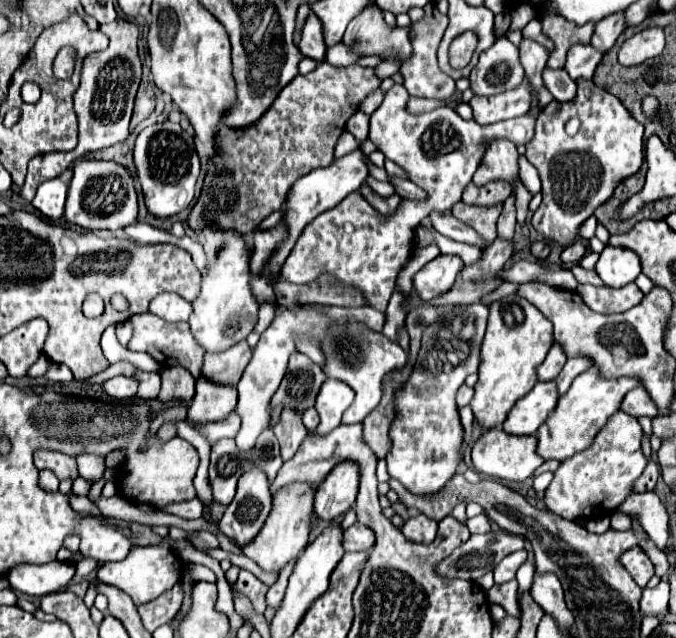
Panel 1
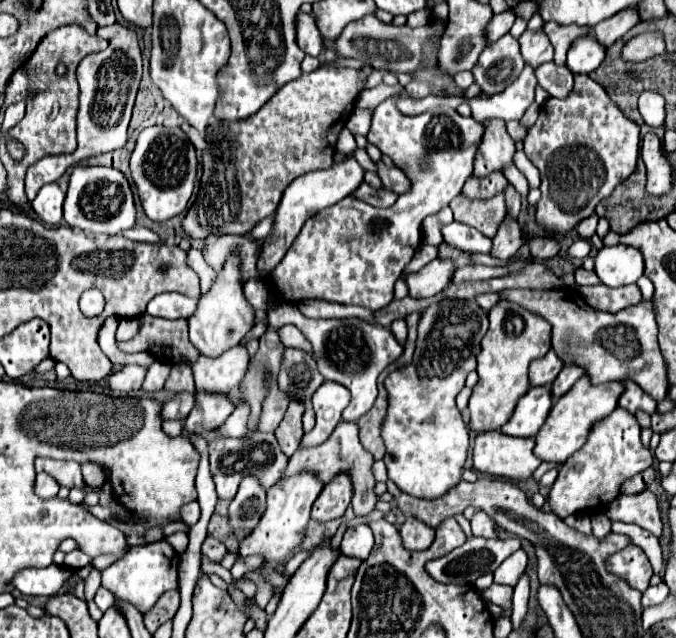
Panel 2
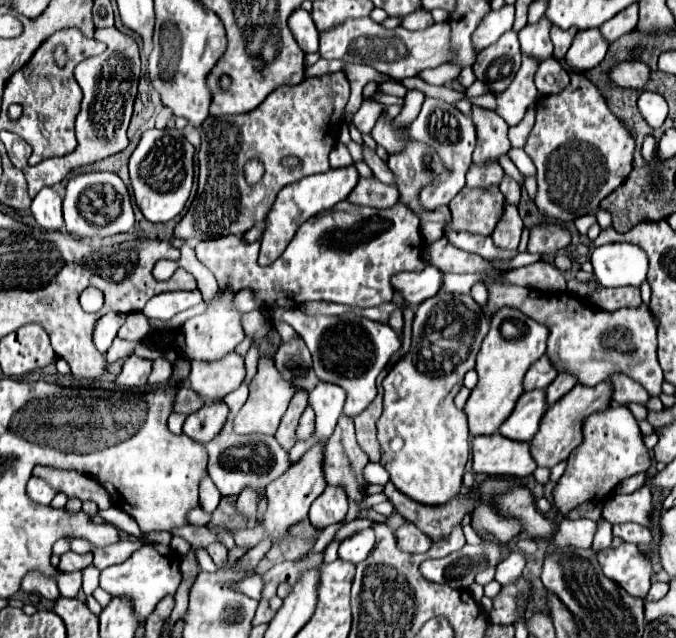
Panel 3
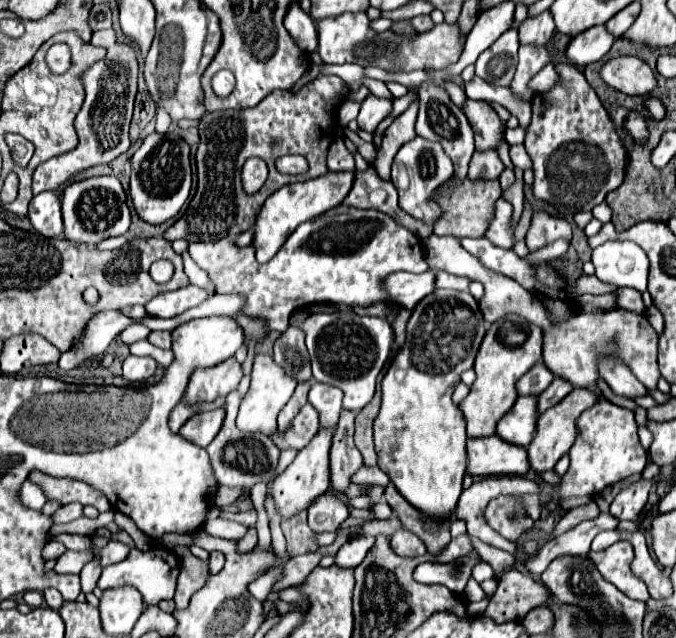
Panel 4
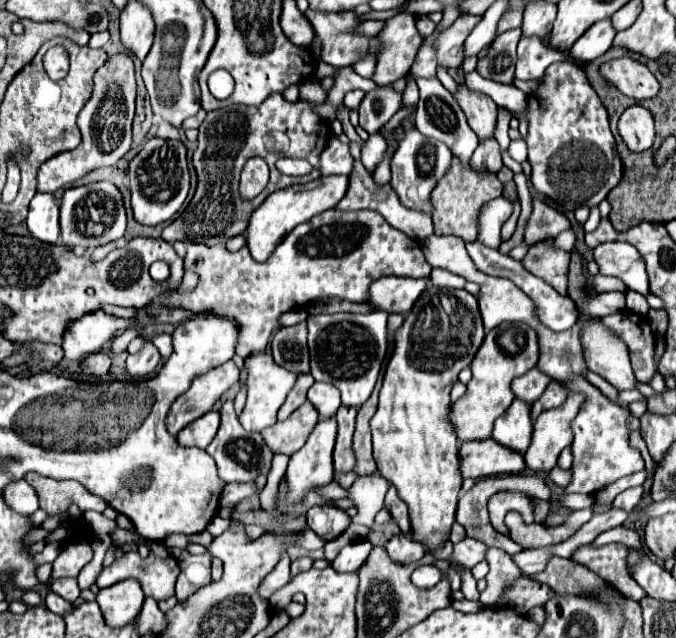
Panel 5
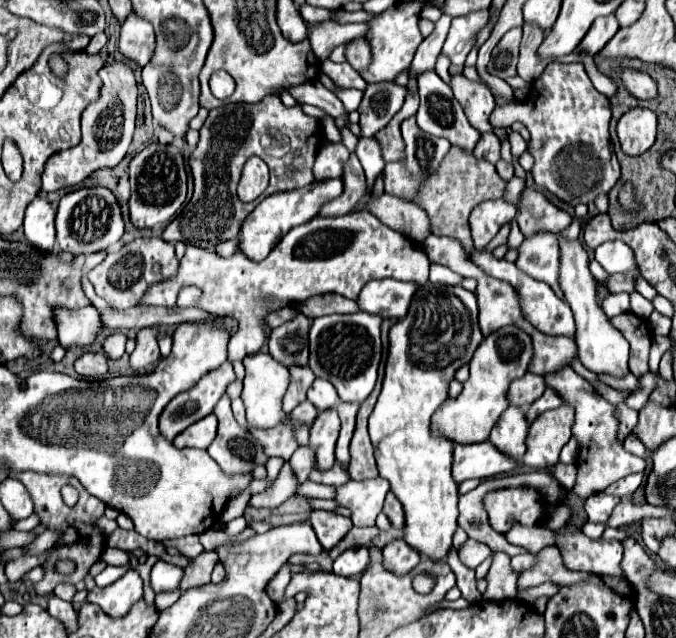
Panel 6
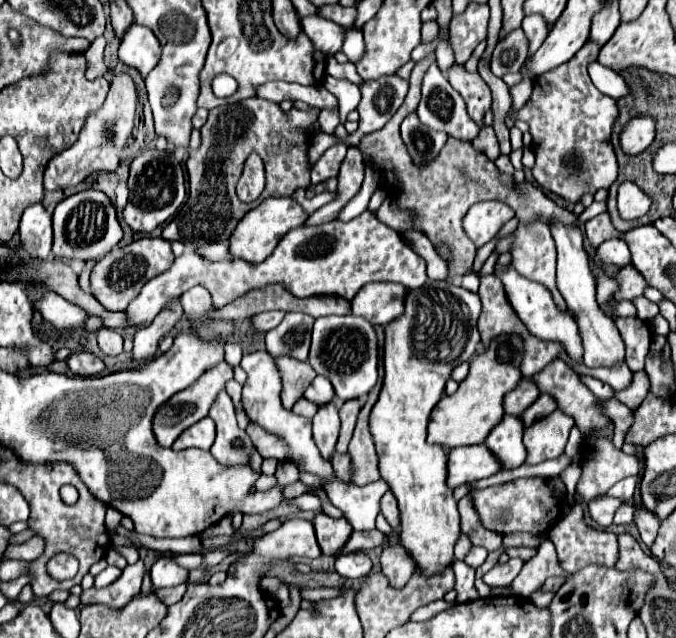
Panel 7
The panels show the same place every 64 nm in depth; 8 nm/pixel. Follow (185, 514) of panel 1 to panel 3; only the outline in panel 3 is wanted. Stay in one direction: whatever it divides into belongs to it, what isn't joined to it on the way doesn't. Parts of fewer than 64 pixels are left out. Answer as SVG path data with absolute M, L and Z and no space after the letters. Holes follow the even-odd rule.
M194 508L194 510L188 514L188 518L190 518L190 524L194 524L194 526L206 526L206 524L210 522L212 514L204 512L202 508Z

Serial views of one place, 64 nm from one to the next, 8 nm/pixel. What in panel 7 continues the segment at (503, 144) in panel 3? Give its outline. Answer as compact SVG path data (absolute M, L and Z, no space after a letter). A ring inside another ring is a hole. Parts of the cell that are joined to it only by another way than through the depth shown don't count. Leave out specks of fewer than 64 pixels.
M452 64L448 68L448 80L462 94L462 98L466 100L468 114L472 116L472 120L478 126L482 126L482 116L492 104L492 96L490 96L488 84L482 80L482 76L478 72L470 74L460 64Z

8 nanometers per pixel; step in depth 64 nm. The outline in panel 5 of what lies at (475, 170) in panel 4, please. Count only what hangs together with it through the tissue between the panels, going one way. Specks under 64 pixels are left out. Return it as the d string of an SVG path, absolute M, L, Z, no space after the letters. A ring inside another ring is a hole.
M486 138L480 142L480 146L476 148L470 164L474 168L480 170L490 170L490 172L498 172L498 168L502 166L502 158L500 158L500 148L496 138Z

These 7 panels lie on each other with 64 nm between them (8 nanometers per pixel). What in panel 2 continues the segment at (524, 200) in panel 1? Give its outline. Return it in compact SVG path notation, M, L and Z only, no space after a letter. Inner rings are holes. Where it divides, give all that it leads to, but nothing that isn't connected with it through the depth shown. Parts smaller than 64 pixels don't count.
M506 164L502 172L504 172L506 180L508 180L508 182L510 182L518 192L520 192L520 196L522 196L522 198L526 198L526 196L528 196L528 188L530 188L530 186L528 186L528 180L524 180L522 172L520 172L514 164Z

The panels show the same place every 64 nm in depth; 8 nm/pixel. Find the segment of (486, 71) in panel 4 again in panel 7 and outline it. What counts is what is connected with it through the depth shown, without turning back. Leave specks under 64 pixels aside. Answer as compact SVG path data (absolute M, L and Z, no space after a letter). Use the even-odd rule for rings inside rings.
M516 28L504 40L498 42L492 54L490 70L494 76L504 76L506 72L520 72L526 58L528 58L528 38L522 28Z

